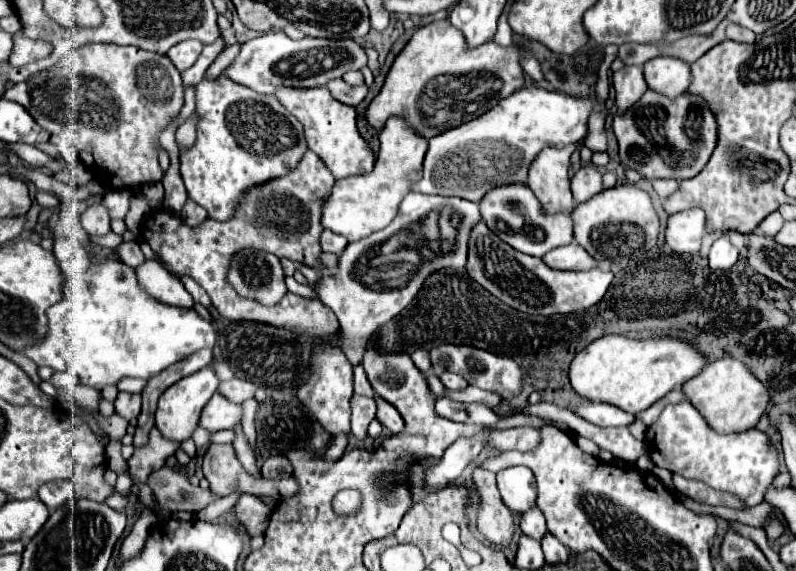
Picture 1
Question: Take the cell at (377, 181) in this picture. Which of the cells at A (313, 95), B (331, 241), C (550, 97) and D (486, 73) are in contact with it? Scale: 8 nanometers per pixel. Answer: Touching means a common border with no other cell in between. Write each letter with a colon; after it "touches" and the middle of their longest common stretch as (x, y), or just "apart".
A: touches (360, 174)
B: touches (338, 233)
C: touches (421, 166)
D: touches (406, 124)

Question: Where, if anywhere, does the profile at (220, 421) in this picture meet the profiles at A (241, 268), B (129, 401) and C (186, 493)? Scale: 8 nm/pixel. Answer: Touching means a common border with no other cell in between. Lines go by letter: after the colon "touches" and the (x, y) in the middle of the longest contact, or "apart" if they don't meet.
A: apart
B: apart
C: apart

